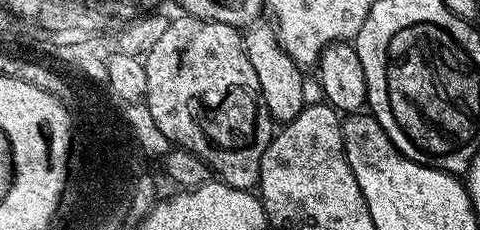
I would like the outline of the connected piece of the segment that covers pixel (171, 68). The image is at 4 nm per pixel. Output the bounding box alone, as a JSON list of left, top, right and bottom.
[142,18,273,188]

